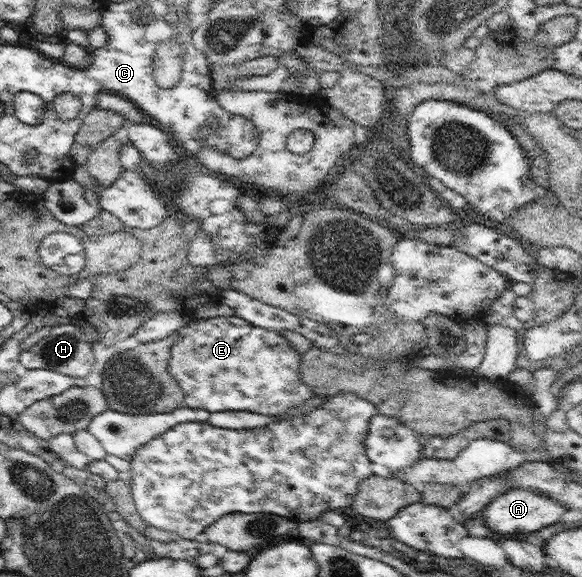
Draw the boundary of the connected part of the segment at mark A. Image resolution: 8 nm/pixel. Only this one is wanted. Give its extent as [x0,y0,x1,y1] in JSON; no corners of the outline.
[483,487,566,535]

